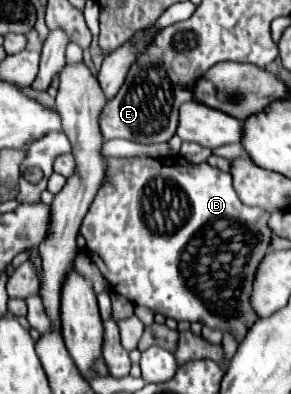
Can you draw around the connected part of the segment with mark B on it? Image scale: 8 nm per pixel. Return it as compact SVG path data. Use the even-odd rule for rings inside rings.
M181 156L158 158L158 160L152 160L152 158L106 158L106 162L108 162L108 166L106 166L106 174L108 174L106 182L98 190L98 194L96 194L90 210L86 212L84 222L82 222L80 230L78 230L86 238L86 250L88 250L90 260L100 268L102 276L110 282L110 286L118 294L128 298L130 302L148 306L154 312L160 312L166 318L174 318L178 322L182 322L182 320L202 322L206 326L220 328L222 332L226 328L232 328L236 340L240 342L246 336L248 328L256 320L256 314L250 308L250 294L252 294L252 280L254 280L254 274L256 274L256 264L264 258L264 254L268 250L268 244L270 244L270 238L272 238L272 232L270 232L270 228L266 224L270 214L266 214L260 208L250 208L250 206L242 204L238 194L232 188L232 176L228 172L212 168L207 162L193 164Z

